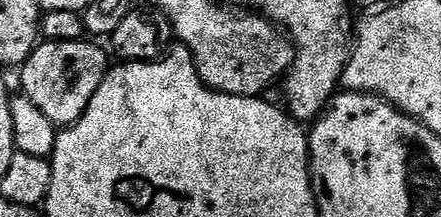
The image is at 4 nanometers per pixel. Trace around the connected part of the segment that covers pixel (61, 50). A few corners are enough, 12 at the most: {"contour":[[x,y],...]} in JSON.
{"contour":[[87,39],[40,42],[19,69],[52,124],[75,124],[110,67]]}

